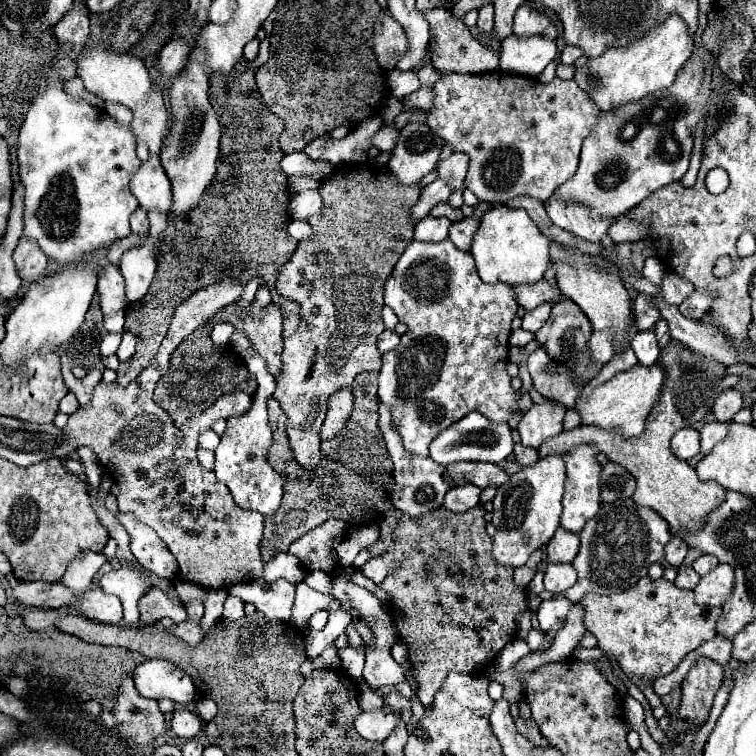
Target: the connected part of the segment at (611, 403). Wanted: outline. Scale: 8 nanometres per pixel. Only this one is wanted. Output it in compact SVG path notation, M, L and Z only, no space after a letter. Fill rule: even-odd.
M656 361L650 367L636 363L632 369L616 373L610 381L598 385L588 399L584 399L582 403L576 403L574 407L582 415L584 425L598 425L602 429L618 427L624 437L636 437L644 431L646 421L654 405L658 403L662 385L664 385L664 369L660 361Z

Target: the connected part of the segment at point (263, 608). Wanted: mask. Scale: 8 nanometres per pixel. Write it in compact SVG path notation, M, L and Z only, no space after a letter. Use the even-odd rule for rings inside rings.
M278 579L278 581L250 581L250 583L236 583L228 589L230 595L240 597L242 601L250 601L256 609L272 623L290 621L292 603L294 603L294 585Z

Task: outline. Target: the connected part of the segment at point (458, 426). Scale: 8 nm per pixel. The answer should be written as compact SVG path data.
M468 413L462 421L452 423L430 443L430 457L440 465L450 465L452 461L488 461L500 463L512 453L514 441L510 427L506 423L492 423L482 413Z

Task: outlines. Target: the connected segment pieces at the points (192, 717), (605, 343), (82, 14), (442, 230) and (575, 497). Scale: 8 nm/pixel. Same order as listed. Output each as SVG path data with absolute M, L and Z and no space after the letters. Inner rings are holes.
M176 709L172 713L172 729L174 729L174 733L178 737L192 739L192 737L196 737L200 733L202 719L196 713L188 711L188 709Z
M592 333L590 341L588 341L588 349L592 355L592 361L596 367L606 365L612 355L616 353L614 345L612 345L612 337L608 337L608 333Z
M74 3L74 7L56 23L54 35L60 43L70 45L84 45L88 39L90 23L88 23L88 9L84 3Z
M426 215L418 225L416 225L416 231L414 231L414 239L418 241L444 241L448 237L448 225L452 221L448 217L432 217L432 215Z
M582 445L564 453L564 463L568 469L566 491L564 491L564 511L560 525L572 533L580 533L588 519L592 519L600 509L600 463L596 461L598 449L592 445Z

